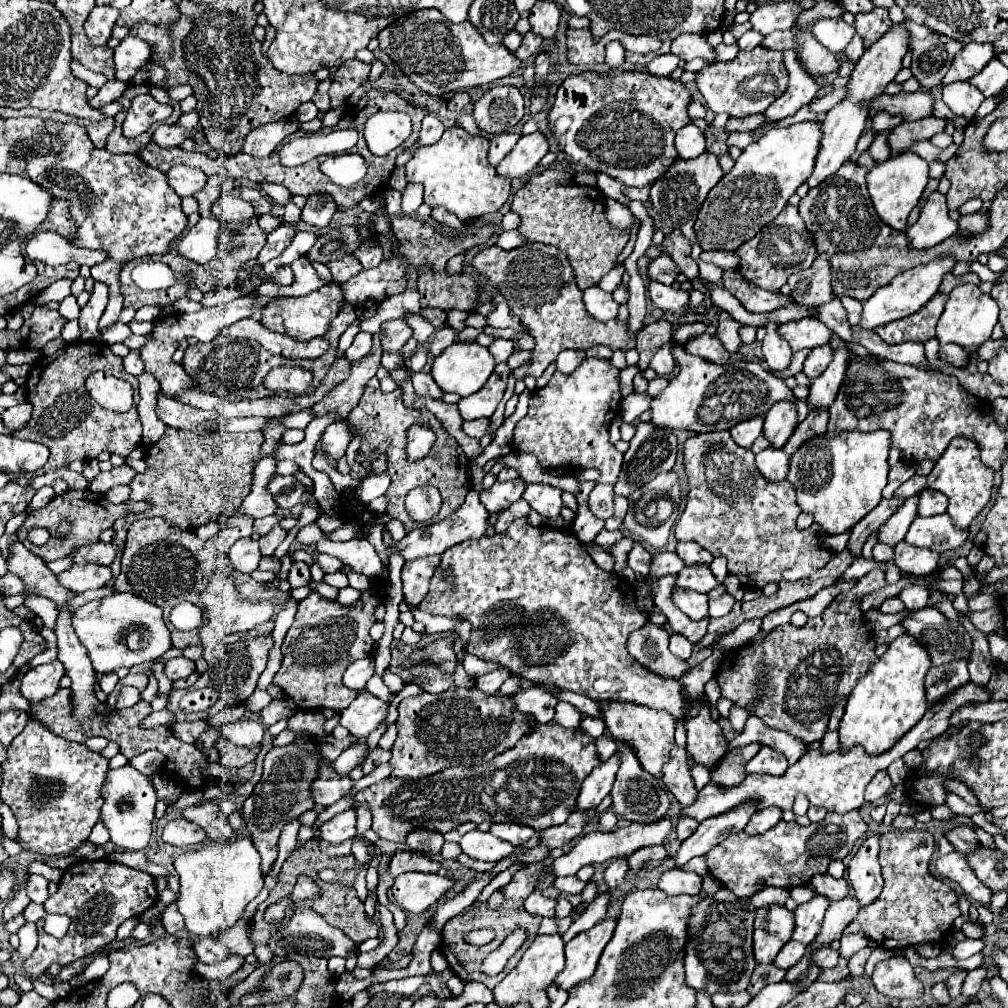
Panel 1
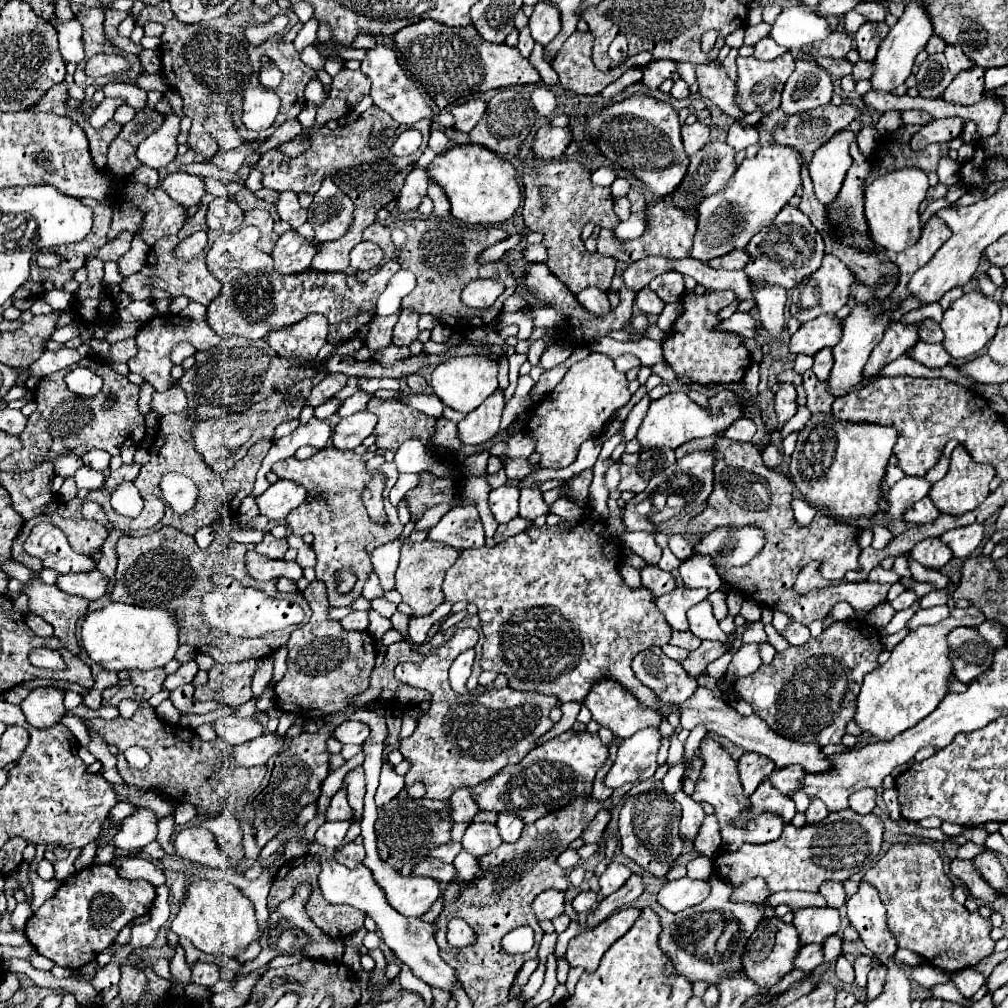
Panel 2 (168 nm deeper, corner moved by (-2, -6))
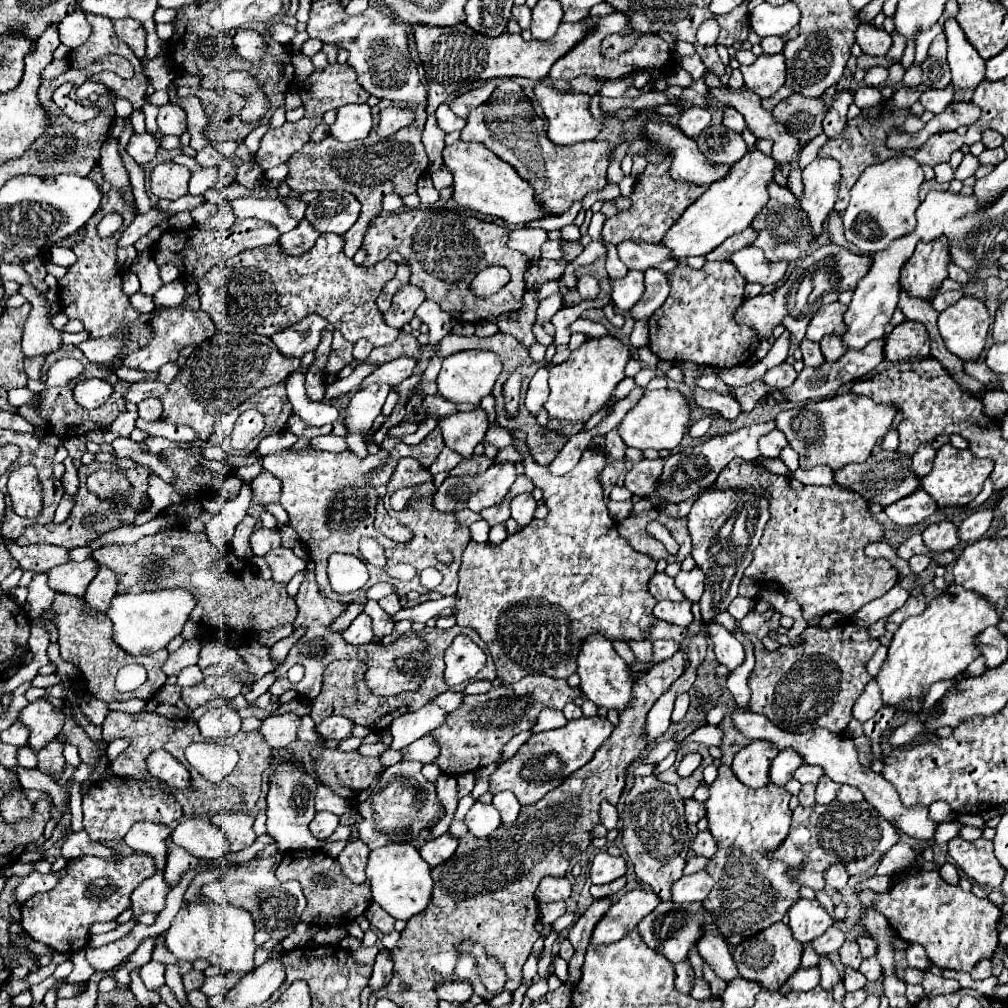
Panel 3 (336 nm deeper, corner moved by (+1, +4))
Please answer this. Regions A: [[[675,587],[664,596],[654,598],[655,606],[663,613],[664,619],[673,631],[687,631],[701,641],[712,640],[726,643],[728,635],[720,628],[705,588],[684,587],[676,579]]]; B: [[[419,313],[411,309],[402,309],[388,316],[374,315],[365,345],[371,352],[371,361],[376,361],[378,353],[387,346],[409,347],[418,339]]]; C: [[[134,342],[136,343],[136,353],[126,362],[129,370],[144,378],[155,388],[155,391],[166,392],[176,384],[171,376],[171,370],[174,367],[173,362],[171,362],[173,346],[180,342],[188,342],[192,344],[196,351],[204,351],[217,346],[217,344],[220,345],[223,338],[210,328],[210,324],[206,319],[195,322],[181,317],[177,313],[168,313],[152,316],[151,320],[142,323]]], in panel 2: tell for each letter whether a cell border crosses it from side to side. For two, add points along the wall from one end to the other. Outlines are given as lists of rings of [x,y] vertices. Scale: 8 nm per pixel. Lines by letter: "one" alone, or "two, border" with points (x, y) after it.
A: two, border (706, 599), (702, 599), (686, 612), (685, 615), (689, 629)
B: two, border (398, 313), (391, 331), (392, 342)
C: one

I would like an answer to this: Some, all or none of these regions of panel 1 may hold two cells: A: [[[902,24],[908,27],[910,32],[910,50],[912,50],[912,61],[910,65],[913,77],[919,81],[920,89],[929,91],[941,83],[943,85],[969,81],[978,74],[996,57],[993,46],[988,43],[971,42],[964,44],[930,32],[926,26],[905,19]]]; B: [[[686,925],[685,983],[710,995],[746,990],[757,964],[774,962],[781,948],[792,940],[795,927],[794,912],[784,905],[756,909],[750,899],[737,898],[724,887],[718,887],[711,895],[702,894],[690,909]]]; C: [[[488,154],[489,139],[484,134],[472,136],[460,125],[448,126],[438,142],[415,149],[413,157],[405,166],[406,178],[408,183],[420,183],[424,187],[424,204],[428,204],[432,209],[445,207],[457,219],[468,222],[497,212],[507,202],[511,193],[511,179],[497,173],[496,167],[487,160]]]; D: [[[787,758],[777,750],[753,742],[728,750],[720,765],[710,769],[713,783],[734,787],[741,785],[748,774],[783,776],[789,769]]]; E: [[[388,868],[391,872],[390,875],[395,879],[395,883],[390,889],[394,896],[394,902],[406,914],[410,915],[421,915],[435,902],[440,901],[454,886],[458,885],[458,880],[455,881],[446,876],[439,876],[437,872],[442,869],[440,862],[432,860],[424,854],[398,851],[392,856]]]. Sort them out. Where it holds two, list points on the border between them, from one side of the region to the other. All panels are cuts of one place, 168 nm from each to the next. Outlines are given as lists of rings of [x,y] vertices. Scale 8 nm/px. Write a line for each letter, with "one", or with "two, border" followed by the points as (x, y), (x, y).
A: two, border (964, 45), (952, 58), (941, 80), (942, 82)
B: two, border (756, 909), (753, 918), (752, 954), (758, 963)
C: one
D: two, border (762, 747), (745, 765), (747, 774)
E: two, border (436, 873), (404, 871), (394, 877)

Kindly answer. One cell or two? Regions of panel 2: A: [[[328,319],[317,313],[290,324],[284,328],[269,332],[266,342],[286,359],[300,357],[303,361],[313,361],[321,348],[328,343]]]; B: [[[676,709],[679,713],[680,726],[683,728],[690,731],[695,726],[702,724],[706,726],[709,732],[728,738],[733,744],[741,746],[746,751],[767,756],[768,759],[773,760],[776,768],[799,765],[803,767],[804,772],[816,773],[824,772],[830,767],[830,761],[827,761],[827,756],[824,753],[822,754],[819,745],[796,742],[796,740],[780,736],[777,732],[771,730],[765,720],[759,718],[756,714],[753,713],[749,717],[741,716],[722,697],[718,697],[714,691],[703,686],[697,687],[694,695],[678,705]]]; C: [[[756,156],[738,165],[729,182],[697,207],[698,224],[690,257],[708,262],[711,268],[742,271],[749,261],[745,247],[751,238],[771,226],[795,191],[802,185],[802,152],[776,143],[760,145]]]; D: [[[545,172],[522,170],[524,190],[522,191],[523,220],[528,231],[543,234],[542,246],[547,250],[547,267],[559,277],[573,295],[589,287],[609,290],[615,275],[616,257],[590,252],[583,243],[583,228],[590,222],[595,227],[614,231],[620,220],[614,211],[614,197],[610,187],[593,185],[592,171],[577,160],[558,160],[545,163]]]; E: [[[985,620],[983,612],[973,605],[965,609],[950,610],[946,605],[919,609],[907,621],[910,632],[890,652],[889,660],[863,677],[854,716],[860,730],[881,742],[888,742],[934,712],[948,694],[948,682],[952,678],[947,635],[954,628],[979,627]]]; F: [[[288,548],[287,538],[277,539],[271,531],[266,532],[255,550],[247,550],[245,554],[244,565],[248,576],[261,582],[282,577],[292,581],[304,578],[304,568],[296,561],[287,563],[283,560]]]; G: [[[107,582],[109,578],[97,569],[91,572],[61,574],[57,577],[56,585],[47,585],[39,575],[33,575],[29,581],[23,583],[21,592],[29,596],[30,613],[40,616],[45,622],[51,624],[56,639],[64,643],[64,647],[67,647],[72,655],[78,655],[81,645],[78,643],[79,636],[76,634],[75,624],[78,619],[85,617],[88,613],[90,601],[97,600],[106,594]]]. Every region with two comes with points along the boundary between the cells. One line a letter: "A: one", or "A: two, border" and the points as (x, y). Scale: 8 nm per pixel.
A: one
B: one
C: two, border (743, 250), (735, 248), (725, 255), (712, 258), (709, 262)
D: one
E: two, border (950, 610), (949, 614), (937, 623), (923, 624), (909, 630)
F: two, border (254, 550), (262, 555), (282, 559)
G: two, border (55, 585), (67, 593), (84, 597), (89, 601)

